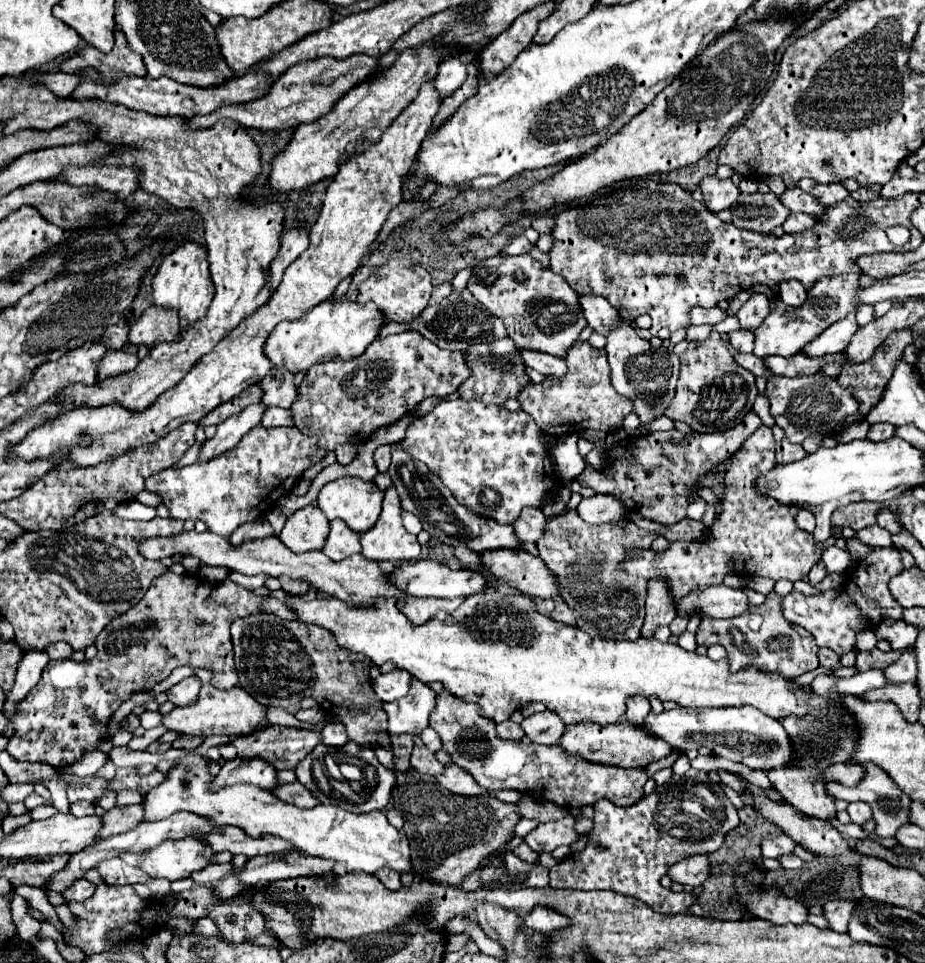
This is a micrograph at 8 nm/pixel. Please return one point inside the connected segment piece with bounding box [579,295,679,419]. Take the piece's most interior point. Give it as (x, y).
(647, 375)

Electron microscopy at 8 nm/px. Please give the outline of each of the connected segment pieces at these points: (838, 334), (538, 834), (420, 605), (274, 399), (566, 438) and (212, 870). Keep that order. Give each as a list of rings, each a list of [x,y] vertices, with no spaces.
[[[849,313],[847,317],[843,317],[841,321],[835,321],[833,325],[829,325],[829,329],[825,329],[817,339],[813,339],[809,345],[805,345],[805,355],[811,357],[819,357],[819,355],[829,355],[829,353],[841,353],[851,337],[857,331],[857,319],[855,313]]]
[[[567,815],[559,821],[551,821],[551,823],[539,823],[525,837],[525,843],[537,853],[553,851],[559,845],[571,845],[577,839],[573,823],[575,823],[575,817],[571,817],[571,815]]]
[[[409,597],[405,601],[399,601],[397,607],[413,625],[425,625],[439,611],[453,613],[461,603],[463,603],[463,599],[421,599],[421,597]]]
[[[271,369],[261,381],[259,381],[261,389],[263,389],[263,397],[261,403],[263,405],[275,405],[275,407],[283,407],[289,409],[291,403],[297,397],[297,389],[293,385],[293,377],[289,377],[289,373],[277,373],[275,369]]]
[[[561,435],[557,439],[557,447],[551,451],[553,461],[557,465],[557,475],[563,481],[571,481],[583,473],[583,459],[577,451],[577,435]]]
[[[223,863],[223,865],[209,865],[209,869],[201,869],[201,873],[193,873],[193,879],[203,885],[213,885],[219,879],[227,877],[233,873],[233,863]]]

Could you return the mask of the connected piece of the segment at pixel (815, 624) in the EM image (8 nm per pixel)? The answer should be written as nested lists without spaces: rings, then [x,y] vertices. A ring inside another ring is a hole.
[[[875,547],[875,551],[859,561],[853,569],[853,575],[849,575],[839,589],[823,591],[819,595],[803,595],[799,591],[791,591],[781,599],[781,611],[787,621],[805,627],[817,641],[819,647],[829,647],[835,653],[843,655],[847,651],[855,649],[855,633],[861,629],[857,625],[859,613],[869,617],[873,623],[881,623],[883,619],[901,619],[903,607],[893,599],[893,595],[887,589],[887,583],[893,575],[897,575],[903,569],[901,555],[893,547]]]

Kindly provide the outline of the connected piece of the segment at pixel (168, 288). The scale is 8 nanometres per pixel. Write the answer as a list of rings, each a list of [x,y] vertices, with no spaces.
[[[185,243],[173,253],[163,257],[163,263],[153,277],[153,305],[161,309],[175,309],[179,313],[181,329],[187,329],[195,321],[207,315],[207,309],[213,301],[215,287],[209,275],[207,265],[207,251],[197,243]]]

